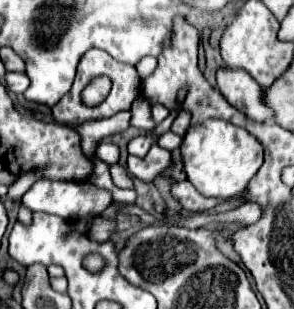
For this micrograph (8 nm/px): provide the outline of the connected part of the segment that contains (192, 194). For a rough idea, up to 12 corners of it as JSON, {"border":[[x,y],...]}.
{"border":[[175,182],[175,200],[189,212],[209,210],[221,200],[201,196],[191,182]]}

